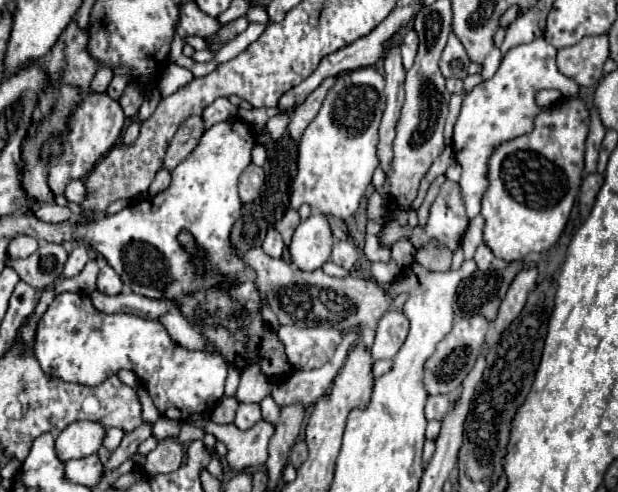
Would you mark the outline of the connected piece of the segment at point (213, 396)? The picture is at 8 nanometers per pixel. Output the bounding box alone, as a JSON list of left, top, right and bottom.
[33,292,227,422]

